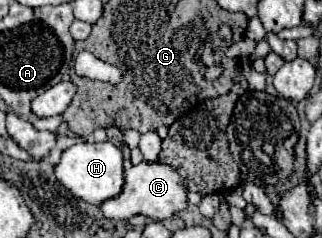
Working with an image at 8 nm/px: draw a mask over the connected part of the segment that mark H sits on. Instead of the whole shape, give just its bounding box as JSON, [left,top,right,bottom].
[54,141,124,205]

